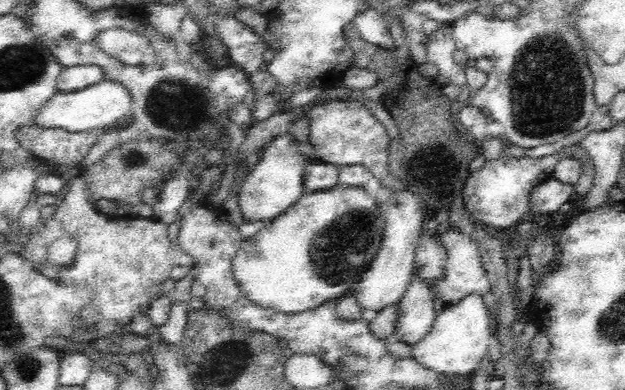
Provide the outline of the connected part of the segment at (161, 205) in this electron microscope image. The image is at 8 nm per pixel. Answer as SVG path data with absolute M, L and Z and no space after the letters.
M175 177L160 186L160 197L153 204L153 219L169 225L179 220L178 211L187 200L191 186L187 177Z

